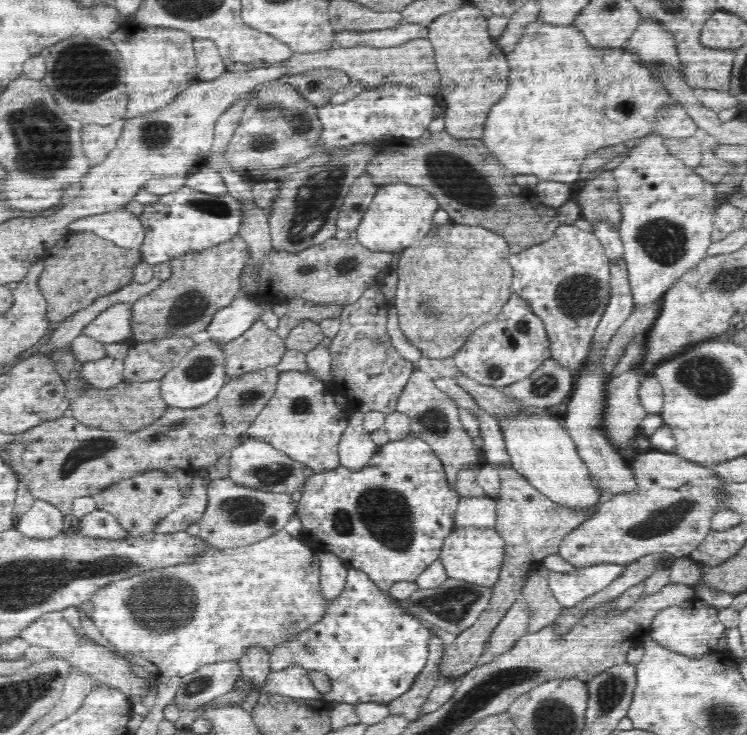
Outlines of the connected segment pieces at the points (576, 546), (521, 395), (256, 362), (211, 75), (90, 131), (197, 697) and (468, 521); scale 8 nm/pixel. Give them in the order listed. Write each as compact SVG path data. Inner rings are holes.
M641 451L627 462L633 470L637 489L610 496L600 502L596 513L569 532L560 542L557 552L575 567L602 563L624 565L656 553L668 553L675 558L689 556L707 537L711 531L712 516L722 506L722 500L728 498L728 491L722 489L726 486L724 479L708 469L708 466L686 460L676 452Z
M552 359L544 362L530 375L508 386L512 396L524 405L536 408L564 406L572 393L575 376L568 368Z
M261 318L256 319L256 322L253 322L252 326L244 334L224 344L223 353L226 376L229 380L267 366L276 366L286 350L285 339L280 338L275 330L268 329L268 326Z
M194 37L192 44L196 51L198 80L211 81L227 71L213 40Z
M124 119L118 120L112 126L100 126L100 124L86 124L82 128L82 148L86 156L90 158L92 166L100 164L114 150L118 136L122 132Z
M216 662L216 664L202 666L195 673L182 677L182 683L173 704L176 704L180 710L196 710L234 690L237 678L241 677L239 662Z
M487 495L481 497L461 498L454 518L453 529L458 527L494 527L497 512L495 499Z

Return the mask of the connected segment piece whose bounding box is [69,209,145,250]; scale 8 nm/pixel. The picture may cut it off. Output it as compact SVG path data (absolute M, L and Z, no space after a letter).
M116 210L96 216L86 216L69 225L75 233L92 231L116 246L140 250L145 230L139 218L128 210Z

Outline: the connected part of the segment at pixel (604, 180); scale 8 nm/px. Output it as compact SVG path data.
M602 171L599 172L598 178L584 184L577 198L582 218L592 224L608 222L616 227L619 226L623 216L618 194L616 194L617 184L613 179L612 171Z

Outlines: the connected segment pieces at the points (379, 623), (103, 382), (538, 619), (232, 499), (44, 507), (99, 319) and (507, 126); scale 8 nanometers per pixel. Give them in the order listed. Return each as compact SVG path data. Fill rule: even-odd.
M351 566L347 572L344 590L338 598L330 602L324 618L310 626L306 632L300 632L292 641L286 641L272 650L270 670L284 670L293 665L300 665L308 671L320 671L330 678L330 692L323 695L325 701L348 703L376 702L387 705L406 694L424 666L429 656L431 632L422 621L406 614L392 597L385 596L374 581L362 570Z
M106 356L97 361L83 363L80 377L96 389L107 389L126 380L123 369L123 360Z
M544 566L532 571L523 586L521 599L529 604L528 633L535 634L554 624L563 606L556 600L547 583L550 570Z
M230 478L212 479L207 490L208 504L202 518L196 523L198 535L210 547L236 548L260 542L284 529L294 516L297 506L289 494L264 492L236 484Z
M35 500L18 520L17 529L27 537L47 539L60 530L64 515L50 502Z
M116 303L103 310L86 328L84 335L106 343L122 343L132 336L132 303Z
M532 21L522 28L522 38L514 47L514 50L506 56L510 62L510 78L508 78L508 92L496 106L488 113L486 126L484 126L484 144L490 154L504 164L504 168L512 170L515 175L534 175L540 180L554 180L554 182L564 182L564 184L574 184L578 181L580 166L584 156L597 152L606 146L616 146L616 144L633 144L642 138L646 138L650 133L658 133L662 138L689 138L696 134L697 124L692 117L686 113L682 105L678 103L656 77L652 76L649 69L642 67L635 60L635 56L624 48L594 48L589 42L584 40L584 35L572 25L553 25L544 21Z

